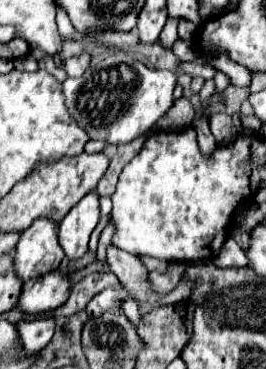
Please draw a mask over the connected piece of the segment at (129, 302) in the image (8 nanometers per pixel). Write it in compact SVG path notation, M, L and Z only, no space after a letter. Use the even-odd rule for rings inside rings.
M130 295L123 301L120 311L130 320L131 324L136 327L142 319L142 314L139 311L139 303Z

